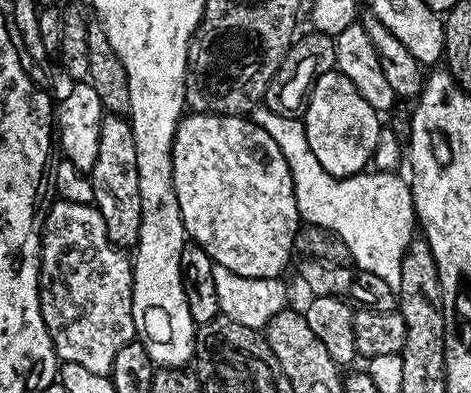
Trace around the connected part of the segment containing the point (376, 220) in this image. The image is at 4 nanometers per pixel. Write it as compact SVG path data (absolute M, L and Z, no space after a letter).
M263 105L254 108L250 118L253 123L266 129L266 133L274 137L274 145L282 149L282 157L286 157L286 165L294 181L301 220L314 227L324 227L342 237L342 241L346 241L346 249L350 249L355 266L382 277L386 285L399 288L402 257L409 240L413 238L416 223L409 180L399 179L399 174L391 171L375 169L365 169L359 175L335 179L322 169L322 165L318 165L318 157L310 153L310 145L306 141L304 125L300 119L279 115Z

